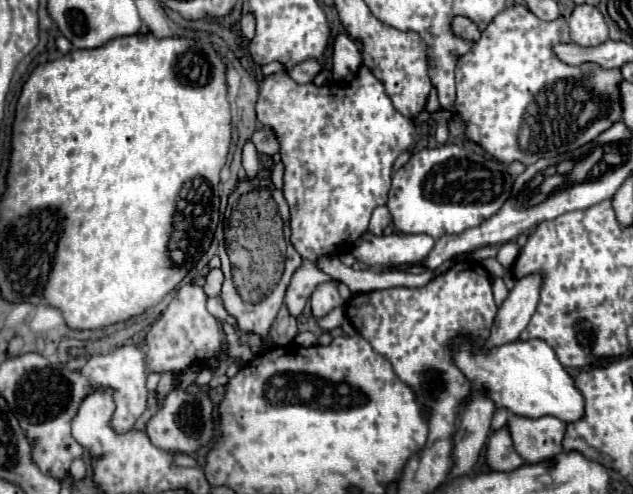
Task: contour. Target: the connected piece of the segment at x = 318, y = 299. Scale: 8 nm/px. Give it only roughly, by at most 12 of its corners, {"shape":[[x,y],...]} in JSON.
{"shape":[[338,281],[318,285],[310,297],[316,319],[342,305]]}

